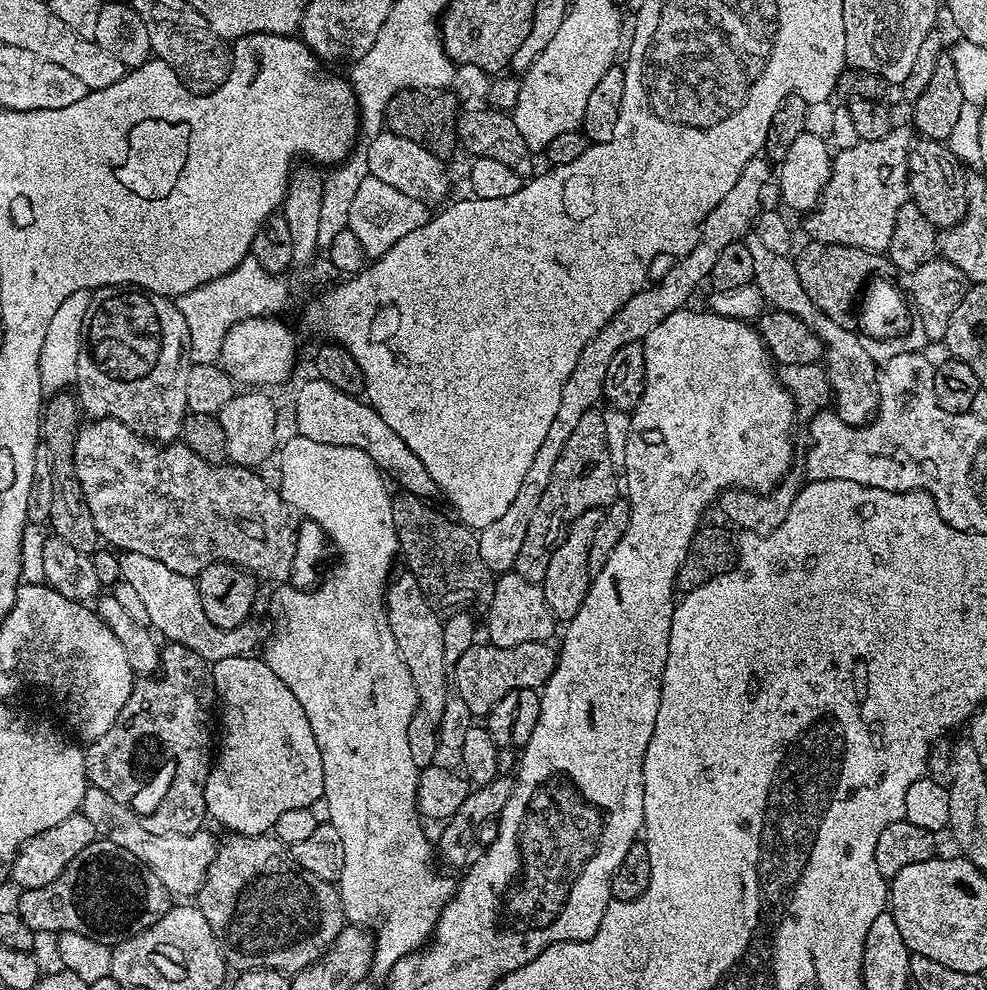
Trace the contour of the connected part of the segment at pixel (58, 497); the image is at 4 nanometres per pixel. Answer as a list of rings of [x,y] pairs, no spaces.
[[[60,390],[56,397],[49,399],[42,409],[40,435],[43,451],[48,451],[46,462],[50,466],[50,482],[52,483],[52,501],[48,520],[55,535],[62,542],[70,542],[74,550],[85,554],[95,553],[102,541],[94,526],[94,518],[90,518],[90,506],[86,506],[80,483],[74,470],[74,442],[82,427],[82,412],[74,399],[73,393]]]

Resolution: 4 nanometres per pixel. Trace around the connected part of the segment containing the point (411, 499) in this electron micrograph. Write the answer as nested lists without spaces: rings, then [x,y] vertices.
[[[403,490],[397,493],[392,496],[392,517],[398,552],[402,560],[404,556],[407,571],[414,574],[422,594],[437,613],[468,610],[479,600],[487,601],[492,594],[494,573],[482,562],[477,533],[451,515],[443,516],[438,509],[431,508],[427,499]]]

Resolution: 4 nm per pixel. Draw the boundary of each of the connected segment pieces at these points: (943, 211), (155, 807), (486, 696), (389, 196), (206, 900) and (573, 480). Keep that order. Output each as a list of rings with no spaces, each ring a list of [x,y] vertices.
[[[923,138],[917,139],[915,143],[913,143],[911,152],[908,154],[908,191],[910,193],[910,200],[918,206],[922,214],[926,216],[936,230],[947,230],[953,228],[956,224],[961,224],[964,221],[964,215],[968,209],[970,183],[968,184],[968,180],[966,177],[964,177],[964,174],[960,168],[962,168],[961,161],[957,160],[955,154],[948,149],[947,143],[939,140],[926,140]]]
[[[169,643],[167,647],[160,654],[158,675],[137,679],[114,726],[87,745],[84,765],[89,785],[106,790],[110,798],[126,805],[143,820],[146,830],[156,834],[190,834],[205,827],[204,784],[214,763],[212,703],[215,705],[218,697],[209,661],[181,644]]]
[[[477,642],[472,645],[462,658],[454,661],[450,672],[450,680],[454,685],[455,695],[472,711],[473,717],[484,718],[492,711],[493,706],[502,702],[508,692],[516,688],[531,688],[539,690],[556,669],[557,649],[551,643],[522,642],[522,646],[499,648],[487,642]]]
[[[367,176],[356,191],[349,212],[348,228],[359,242],[365,257],[375,260],[390,250],[406,234],[420,228],[430,218],[429,208],[423,201],[410,198],[394,187],[388,186],[373,176]]]
[[[235,834],[227,837],[229,840],[219,845],[216,850],[216,857],[208,871],[208,877],[204,879],[204,885],[200,887],[198,893],[198,906],[202,910],[202,914],[206,918],[206,922],[210,922],[212,933],[216,935],[216,941],[220,943],[224,949],[224,958],[229,965],[232,964],[236,970],[247,970],[250,968],[273,968],[275,972],[283,972],[285,974],[295,974],[301,972],[304,968],[308,968],[311,964],[316,963],[321,956],[327,951],[329,945],[332,944],[334,938],[346,926],[346,913],[342,902],[340,901],[340,890],[335,883],[318,878],[314,874],[304,872],[303,876],[299,871],[292,872],[294,869],[293,861],[290,859],[289,853],[286,851],[285,845],[276,839],[275,835],[265,834],[263,836],[238,836]]]
[[[600,410],[582,414],[574,434],[566,438],[566,446],[558,462],[554,462],[554,470],[538,502],[538,510],[534,510],[530,526],[526,526],[526,542],[522,542],[522,550],[518,550],[514,570],[522,574],[526,582],[543,585],[549,551],[556,547],[562,533],[573,520],[586,510],[603,510],[618,498],[618,469],[614,467],[610,458],[604,417],[605,413]]]

